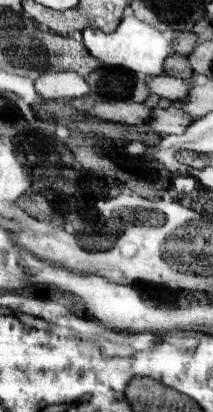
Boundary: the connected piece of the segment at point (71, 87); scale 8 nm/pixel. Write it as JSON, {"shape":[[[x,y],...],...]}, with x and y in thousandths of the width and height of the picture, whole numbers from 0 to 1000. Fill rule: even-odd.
{"shape":[[[207,175],[160,204],[216,243],[338,243],[423,228],[413,199],[357,175]]]}

